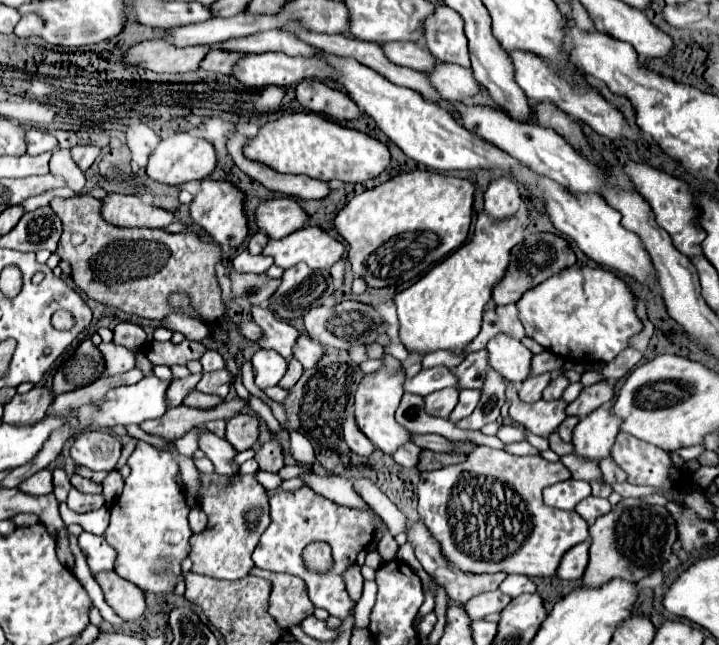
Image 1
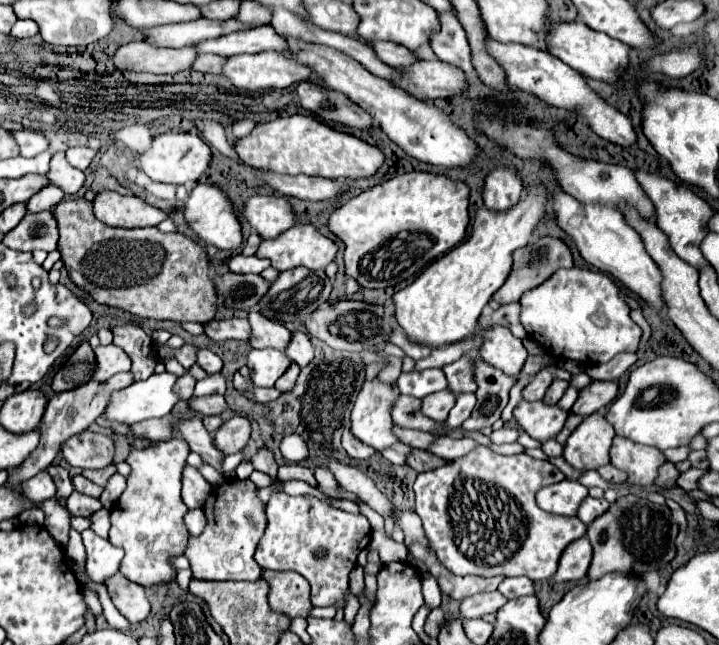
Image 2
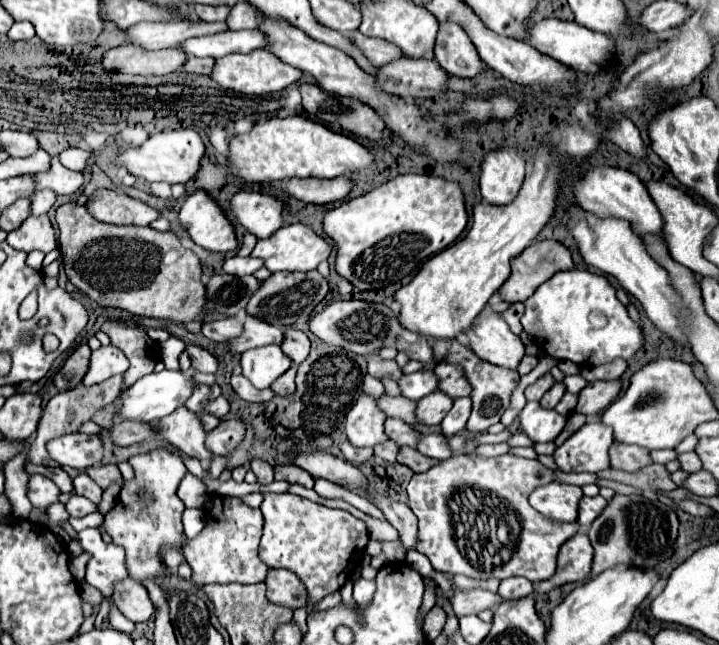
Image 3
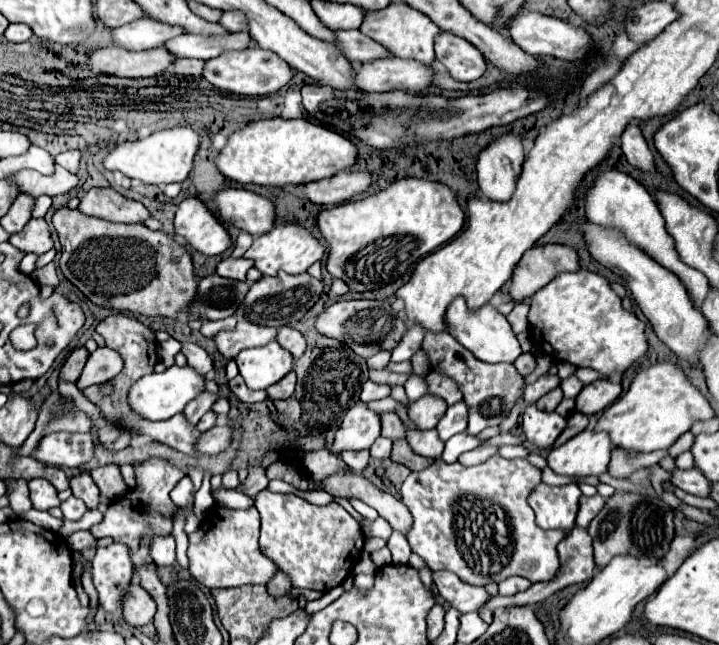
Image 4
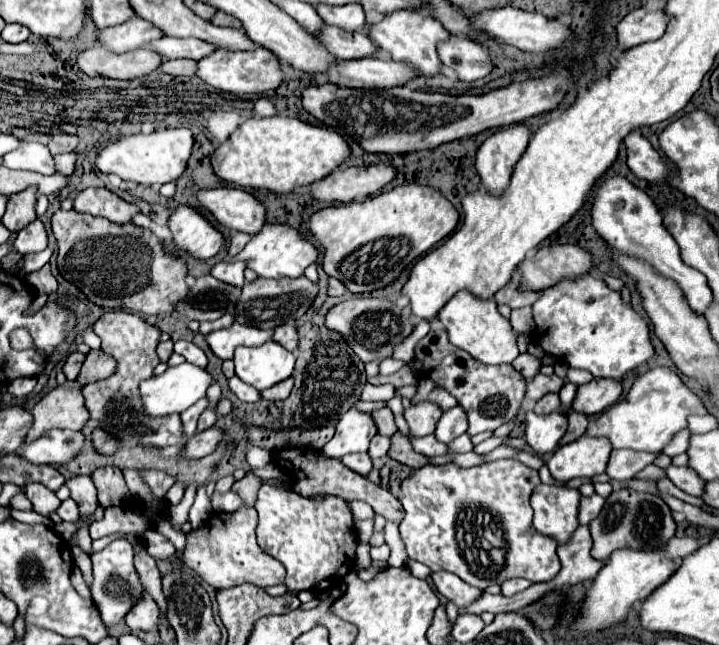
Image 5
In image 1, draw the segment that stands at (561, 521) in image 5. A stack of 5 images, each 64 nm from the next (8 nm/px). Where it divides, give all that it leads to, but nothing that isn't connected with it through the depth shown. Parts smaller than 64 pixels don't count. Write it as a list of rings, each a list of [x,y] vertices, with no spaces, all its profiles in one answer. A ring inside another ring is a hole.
[[[574,478],[544,488],[544,504],[560,510],[574,510],[574,506],[586,496],[590,496],[590,484]]]

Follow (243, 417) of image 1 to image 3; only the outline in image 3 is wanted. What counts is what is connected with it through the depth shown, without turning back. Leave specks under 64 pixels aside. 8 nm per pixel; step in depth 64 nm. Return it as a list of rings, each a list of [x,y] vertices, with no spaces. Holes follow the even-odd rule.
[[[222,420],[218,428],[208,432],[206,446],[216,456],[228,456],[244,440],[246,426],[242,420]]]

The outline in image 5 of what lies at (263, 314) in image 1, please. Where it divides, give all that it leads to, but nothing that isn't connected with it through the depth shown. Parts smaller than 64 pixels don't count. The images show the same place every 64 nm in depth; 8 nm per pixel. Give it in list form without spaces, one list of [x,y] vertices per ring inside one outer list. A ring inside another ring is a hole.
[[[236,322],[230,328],[208,334],[206,340],[218,358],[228,360],[234,356],[234,350],[238,346],[260,346],[260,344],[268,342],[272,338],[272,334],[274,334],[274,330],[260,330],[260,328],[252,328],[248,324]]]

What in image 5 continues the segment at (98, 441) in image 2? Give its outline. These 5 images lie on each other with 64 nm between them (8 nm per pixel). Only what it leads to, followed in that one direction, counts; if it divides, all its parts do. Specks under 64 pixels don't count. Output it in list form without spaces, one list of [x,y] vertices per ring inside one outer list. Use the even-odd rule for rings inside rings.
[[[48,430],[36,442],[24,444],[20,454],[34,464],[68,464],[84,450],[86,436],[74,430]]]

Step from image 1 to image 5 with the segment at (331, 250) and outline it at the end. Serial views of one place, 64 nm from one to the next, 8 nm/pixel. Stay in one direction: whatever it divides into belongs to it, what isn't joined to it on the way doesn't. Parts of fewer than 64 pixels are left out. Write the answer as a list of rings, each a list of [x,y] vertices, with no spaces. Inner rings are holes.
[[[266,224],[262,232],[252,236],[252,240],[246,244],[246,248],[240,252],[240,256],[234,256],[230,260],[246,260],[248,268],[252,268],[258,276],[262,278],[298,278],[304,274],[304,270],[316,262],[318,258],[318,248],[308,242],[296,228],[286,226],[286,224]]]

